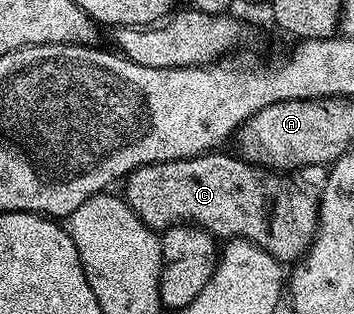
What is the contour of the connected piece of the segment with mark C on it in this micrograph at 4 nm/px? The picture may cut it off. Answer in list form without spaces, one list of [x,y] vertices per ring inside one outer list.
[[[211,150],[200,156],[189,156],[187,160],[165,160],[159,164],[145,164],[134,169],[124,180],[124,199],[127,206],[136,213],[139,220],[155,230],[185,224],[203,228],[215,238],[226,236],[225,238],[252,242],[283,266],[290,266],[301,260],[318,230],[319,201],[315,193],[313,196],[312,193],[297,188],[292,181],[282,177],[285,175],[267,174],[261,167],[222,151]]]

